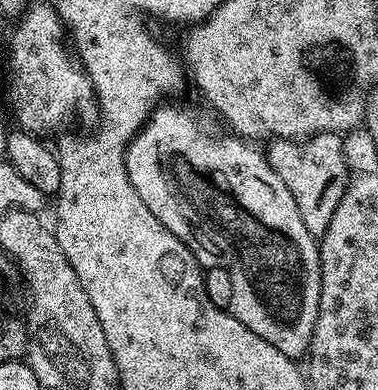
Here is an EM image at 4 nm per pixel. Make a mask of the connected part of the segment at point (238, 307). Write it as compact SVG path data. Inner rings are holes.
M166 102L155 108L142 125L142 129L130 139L130 144L126 147L126 173L132 186L136 186L136 194L140 194L144 206L148 206L148 210L152 210L156 218L160 218L162 225L172 234L176 234L176 238L180 238L184 246L188 246L188 250L196 258L199 269L204 270L206 293L216 307L227 312L232 318L236 318L236 322L240 322L248 330L252 330L252 334L264 338L268 346L276 346L280 354L291 358L305 357L310 351L312 334L318 317L322 267L318 257L318 240L310 233L308 226L304 226L300 218L300 210L296 210L296 198L292 198L292 190L288 190L288 186L280 182L276 170L272 170L269 160L261 151L257 152L254 149L257 147L253 143L247 142L237 134L225 136L222 132L213 132L192 109L181 108L178 104L170 103L174 102Z

